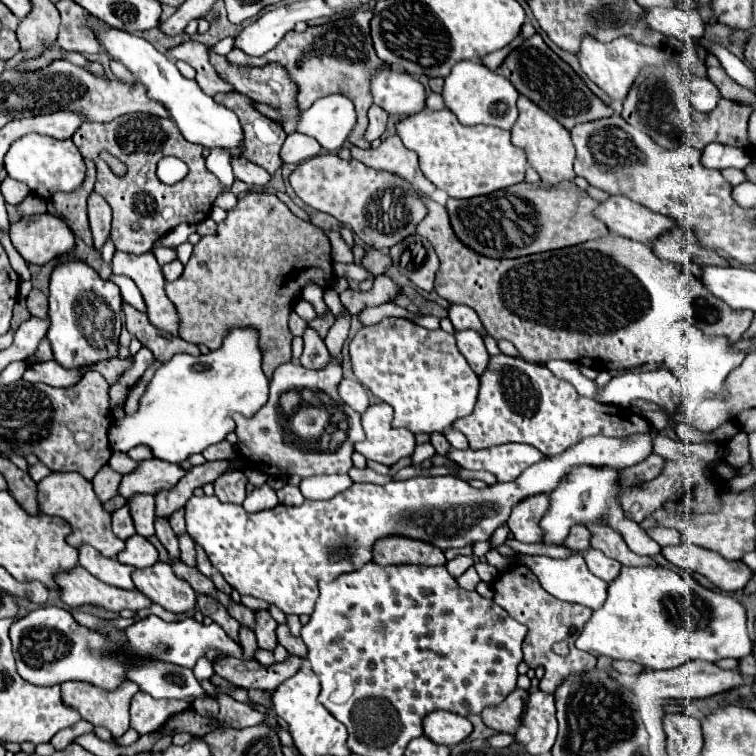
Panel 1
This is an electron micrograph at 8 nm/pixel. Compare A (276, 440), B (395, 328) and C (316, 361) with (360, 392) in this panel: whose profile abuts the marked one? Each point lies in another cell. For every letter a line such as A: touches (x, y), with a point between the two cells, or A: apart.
A: touches (344, 401)
B: touches (364, 386)
C: apart

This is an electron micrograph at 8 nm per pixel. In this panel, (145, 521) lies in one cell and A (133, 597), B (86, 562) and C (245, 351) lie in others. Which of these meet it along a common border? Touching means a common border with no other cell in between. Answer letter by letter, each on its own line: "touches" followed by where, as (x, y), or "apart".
A: apart
B: apart
C: apart

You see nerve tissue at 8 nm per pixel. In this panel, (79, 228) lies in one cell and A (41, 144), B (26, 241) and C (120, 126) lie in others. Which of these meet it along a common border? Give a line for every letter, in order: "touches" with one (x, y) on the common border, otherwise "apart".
A: touches (77, 186)
B: touches (62, 222)
C: touches (95, 171)

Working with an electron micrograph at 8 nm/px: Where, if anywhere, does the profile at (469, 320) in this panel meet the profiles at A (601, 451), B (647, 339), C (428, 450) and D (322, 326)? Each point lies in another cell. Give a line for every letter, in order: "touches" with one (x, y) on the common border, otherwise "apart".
A: apart
B: touches (474, 312)
C: apart
D: apart

